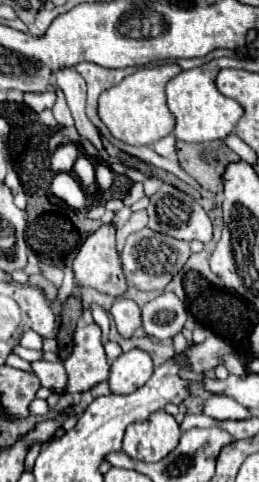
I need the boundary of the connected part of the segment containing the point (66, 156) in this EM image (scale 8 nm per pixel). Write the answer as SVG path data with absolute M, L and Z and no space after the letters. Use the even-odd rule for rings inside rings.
M75 143L61 145L51 156L51 169L56 173L71 173L77 155L79 155L79 147Z

